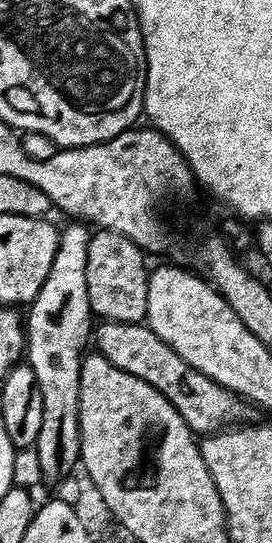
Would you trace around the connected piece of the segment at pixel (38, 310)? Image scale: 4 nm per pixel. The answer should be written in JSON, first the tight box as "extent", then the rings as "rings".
{"extent":[26,220,94,480],"rings":[[[72,220],[69,223],[68,227],[60,230],[54,264],[50,264],[50,272],[46,280],[42,280],[38,296],[34,296],[27,307],[28,314],[26,310],[26,364],[34,368],[34,376],[38,376],[38,388],[42,388],[42,432],[38,432],[34,449],[44,478],[48,480],[69,477],[80,461],[80,366],[84,363],[89,349],[87,346],[90,346],[94,334],[90,292],[86,292],[86,252],[90,248],[93,231],[83,221]]]}

